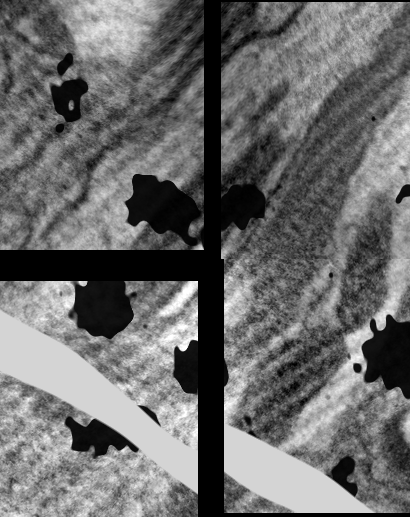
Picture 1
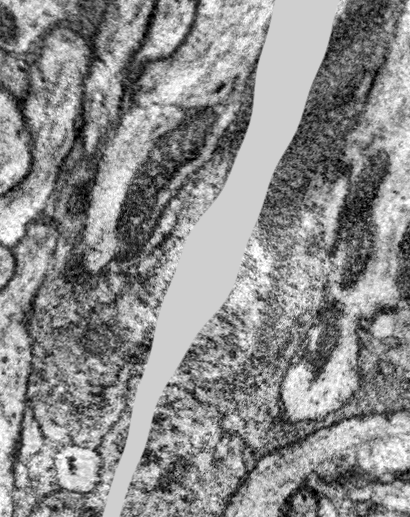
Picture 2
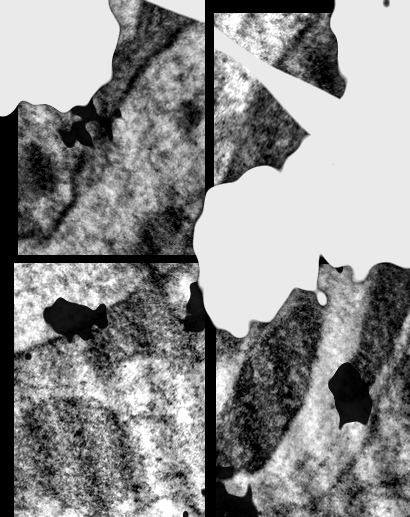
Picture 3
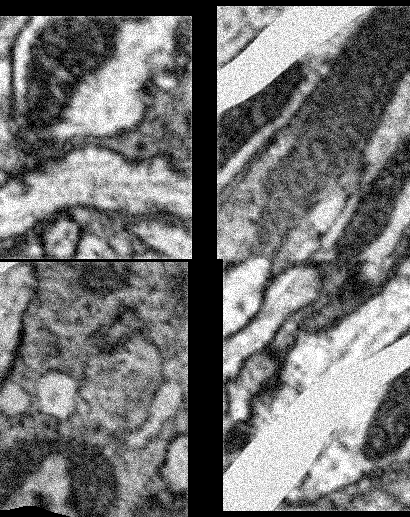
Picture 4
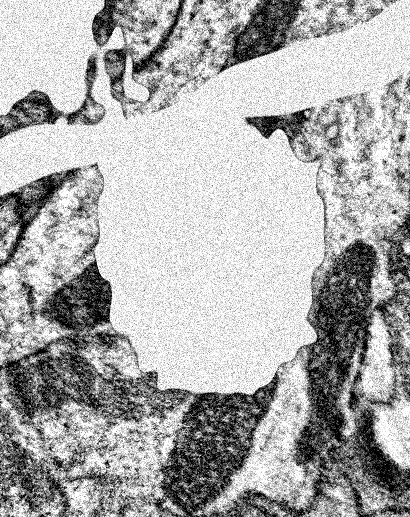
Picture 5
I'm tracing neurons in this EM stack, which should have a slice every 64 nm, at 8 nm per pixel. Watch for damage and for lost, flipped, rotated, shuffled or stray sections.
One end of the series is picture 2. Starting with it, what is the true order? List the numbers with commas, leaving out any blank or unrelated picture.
2, 4, 1, 5, 3

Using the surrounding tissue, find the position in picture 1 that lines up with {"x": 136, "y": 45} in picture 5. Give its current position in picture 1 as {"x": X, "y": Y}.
{"x": 272, "y": 6}

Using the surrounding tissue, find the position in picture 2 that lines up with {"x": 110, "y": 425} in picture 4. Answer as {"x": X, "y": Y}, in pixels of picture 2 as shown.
{"x": 170, "y": 497}

